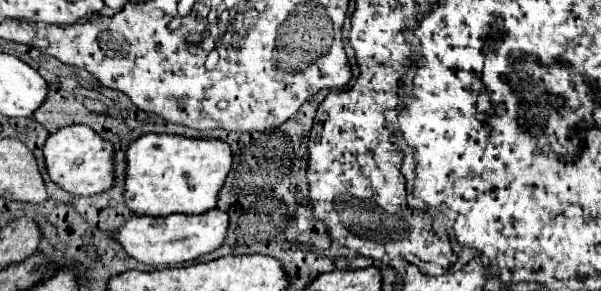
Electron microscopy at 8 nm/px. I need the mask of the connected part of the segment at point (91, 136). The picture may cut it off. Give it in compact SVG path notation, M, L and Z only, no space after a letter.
M71 125L53 131L43 145L43 157L51 181L69 193L87 197L107 191L113 183L113 145L87 125Z

